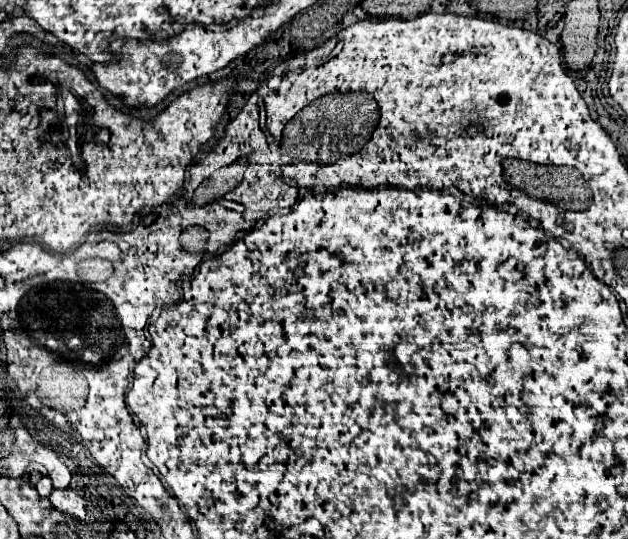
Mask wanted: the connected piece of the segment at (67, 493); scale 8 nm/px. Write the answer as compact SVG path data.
M53 489L49 501L51 501L51 505L53 505L57 511L61 511L63 515L69 515L69 517L73 517L73 519L79 521L79 523L87 523L85 501L83 501L83 497L79 497L75 491L71 491L71 489L63 489L63 491Z

